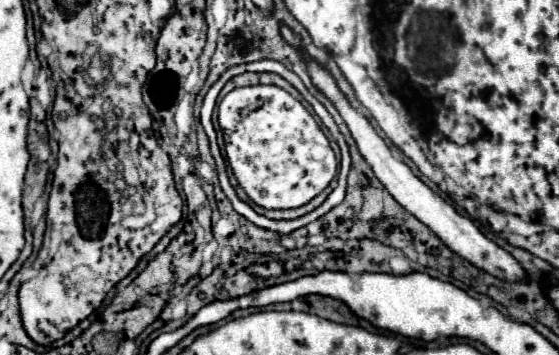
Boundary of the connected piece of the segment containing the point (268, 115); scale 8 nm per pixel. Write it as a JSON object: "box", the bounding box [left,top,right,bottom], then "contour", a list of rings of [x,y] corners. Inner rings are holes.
{"box":[219,86,337,208],"contour":[[[279,86],[231,90],[219,104],[219,126],[239,186],[261,208],[299,208],[325,190],[337,174],[337,158],[327,136],[305,106]]]}

